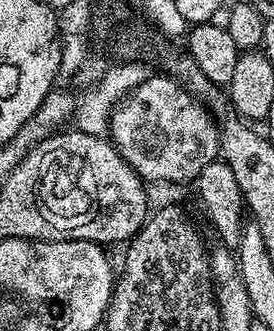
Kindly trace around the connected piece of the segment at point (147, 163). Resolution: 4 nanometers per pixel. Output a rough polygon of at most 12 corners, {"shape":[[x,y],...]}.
{"shape":[[143,78],[109,138],[148,183],[191,184],[219,124],[182,82]]}

